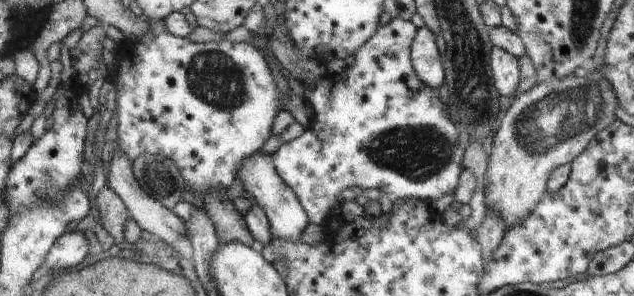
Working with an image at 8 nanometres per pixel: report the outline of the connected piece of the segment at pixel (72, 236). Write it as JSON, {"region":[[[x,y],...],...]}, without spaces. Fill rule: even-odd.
{"region":[[[82,229],[64,232],[49,253],[44,270],[56,271],[58,268],[67,270],[69,267],[79,265],[88,254],[89,240]]]}

